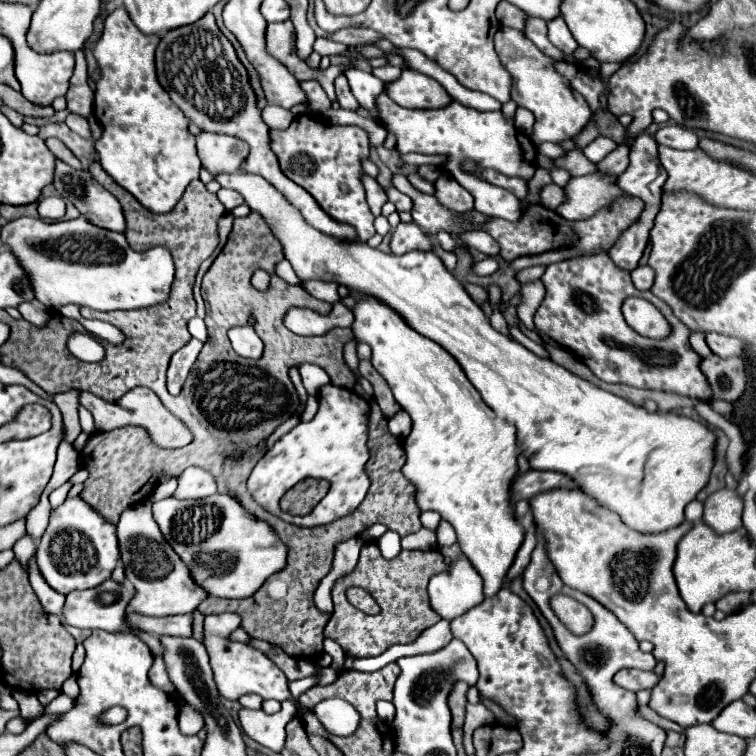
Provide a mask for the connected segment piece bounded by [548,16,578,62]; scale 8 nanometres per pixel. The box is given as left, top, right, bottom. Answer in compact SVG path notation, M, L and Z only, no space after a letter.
M558 16L558 18L554 18L554 20L550 20L548 22L548 40L556 46L556 48L560 48L562 52L566 52L566 60L568 62L576 62L574 58L572 58L572 52L578 48L578 42L570 36L570 30L568 30L568 26L566 26L566 22L562 20L562 16Z

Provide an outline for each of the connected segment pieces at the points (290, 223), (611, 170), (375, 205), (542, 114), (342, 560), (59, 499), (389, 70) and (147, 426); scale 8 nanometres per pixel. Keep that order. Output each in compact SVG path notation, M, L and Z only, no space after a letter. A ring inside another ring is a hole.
M238 172L238 174L216 174L216 182L222 188L230 188L242 194L250 210L258 212L272 234L282 244L284 258L292 264L294 272L302 282L306 280L324 280L338 282L356 292L368 294L384 302L394 312L400 312L404 322L418 334L434 340L446 352L450 352L468 380L476 386L484 402L494 410L496 416L508 420L516 426L516 442L520 452L528 458L528 464L534 470L554 470L566 474L578 490L594 498L602 508L616 512L622 522L638 532L664 532L684 522L684 508L696 498L696 494L708 484L710 470L714 466L714 432L692 418L678 416L674 412L648 412L642 406L636 406L612 392L602 390L600 386L582 380L580 376L558 366L550 358L540 358L520 342L510 336L494 330L488 316L482 308L470 298L464 286L444 268L442 260L434 252L412 250L398 258L386 258L378 248L356 240L340 240L326 236L320 230L312 228L292 206L284 194L280 194L270 182L258 174Z
M619 145L597 164L598 170L603 174L619 177L629 164L630 149L626 145Z
M364 174L362 180L364 180L366 202L368 202L368 206L370 206L370 212L372 212L374 216L380 216L380 208L382 208L382 204L384 204L388 198L386 198L382 186L380 186L374 178L370 178L368 174Z
M514 28L498 30L498 34L494 36L494 44L504 68L512 74L514 80L512 100L516 100L518 106L522 108L528 108L536 118L534 134L532 134L534 144L536 146L542 142L562 144L564 140L574 140L588 124L592 110L586 104L584 96L572 90L568 80L564 80L564 76L560 76L554 70L554 60L542 54L524 34L520 34Z
M350 538L342 544L336 546L336 552L334 552L334 562L332 562L332 568L330 572L322 578L316 594L318 598L330 598L330 592L332 592L332 586L338 578L350 574L354 568L356 568L358 562L358 552L362 548L362 540L360 538Z
M66 482L66 484L62 484L60 488L56 488L56 490L52 490L50 492L50 505L51 508L56 508L66 500L66 496L68 496L68 490L72 488L72 484L70 482Z
M386 64L386 66L374 68L372 72L374 72L374 76L378 76L382 82L392 82L392 80L398 80L398 78L400 78L400 72L402 72L402 70L396 68L396 66Z
M134 388L132 392L124 394L118 400L118 404L110 404L106 400L98 398L92 392L82 391L80 404L86 410L92 412L94 422L96 422L96 430L100 430L100 432L122 428L122 426L140 426L140 428L144 428L148 432L150 440L156 446L162 446L162 448L180 448L180 446L186 446L186 444L192 442L192 434L190 434L188 426L180 418L176 418L172 412L168 412L166 406L162 402L158 402L154 392L148 392L148 390L142 390L142 388Z

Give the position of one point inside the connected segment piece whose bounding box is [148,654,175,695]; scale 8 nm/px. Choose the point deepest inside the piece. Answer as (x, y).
(158, 676)

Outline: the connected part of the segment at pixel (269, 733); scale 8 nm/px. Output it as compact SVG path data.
M284 702L282 710L274 716L266 714L264 710L248 710L248 708L240 708L238 718L240 718L240 726L242 730L256 740L258 744L270 748L272 752L280 752L280 748L284 746L284 726L296 716L296 708L292 702Z

